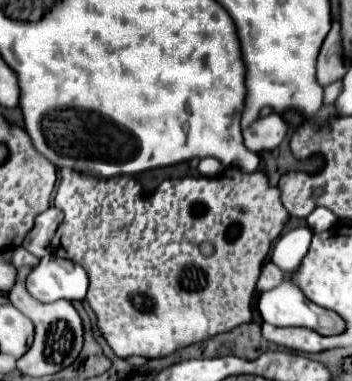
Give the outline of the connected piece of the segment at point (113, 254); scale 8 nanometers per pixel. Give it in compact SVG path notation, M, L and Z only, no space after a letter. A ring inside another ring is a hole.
M237 168L215 178L187 176L173 182L167 180L153 196L143 196L133 178L95 180L75 170L61 170L61 184L53 204L65 214L61 248L69 260L79 264L81 258L81 266L89 276L87 302L97 316L103 338L121 358L161 358L193 342L251 322L251 300L261 264L289 216L279 200L279 188L269 186L263 172L247 174ZM203 242L215 246L211 256L201 254L199 246Z

